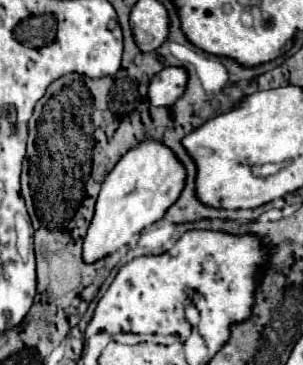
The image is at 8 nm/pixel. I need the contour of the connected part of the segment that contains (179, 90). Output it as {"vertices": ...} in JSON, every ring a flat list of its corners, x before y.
{"vertices":[[165,67,161,69,147,87,149,105,169,107,173,105,185,91,187,71,181,67]]}

